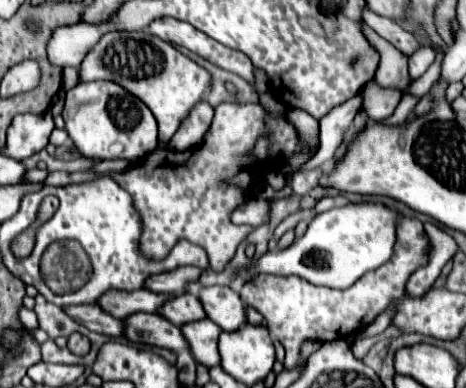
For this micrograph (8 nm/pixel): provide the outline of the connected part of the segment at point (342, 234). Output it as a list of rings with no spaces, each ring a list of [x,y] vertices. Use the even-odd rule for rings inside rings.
[[[354,202],[342,208],[316,214],[306,234],[284,250],[266,252],[252,268],[240,272],[240,282],[252,280],[258,274],[300,276],[312,284],[328,288],[348,288],[366,272],[376,270],[390,260],[396,244],[396,224],[400,220],[398,210],[380,202]]]

